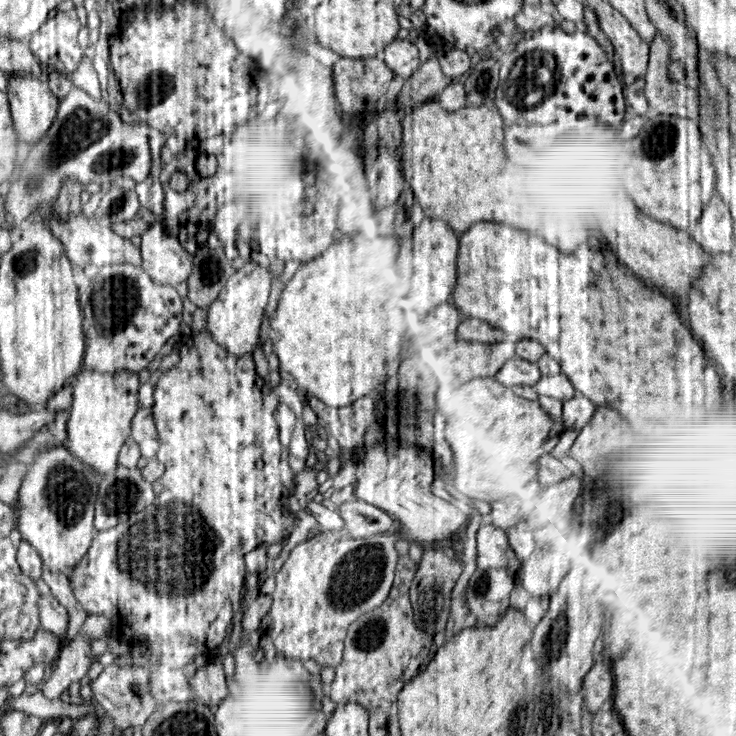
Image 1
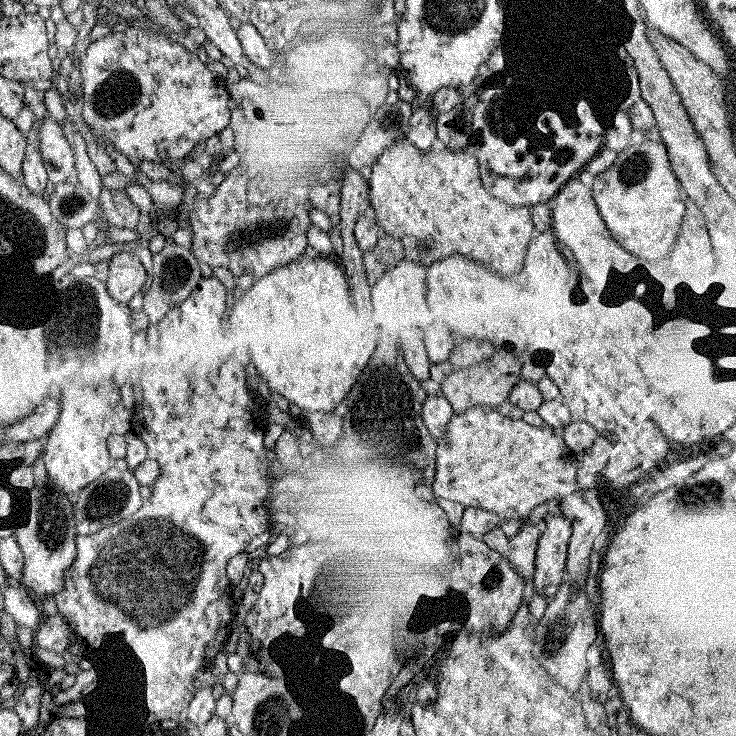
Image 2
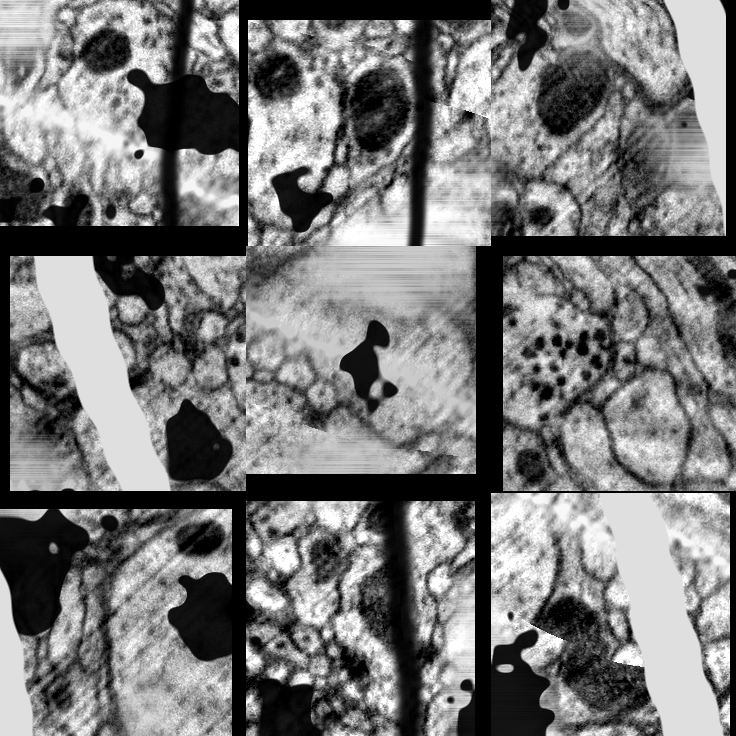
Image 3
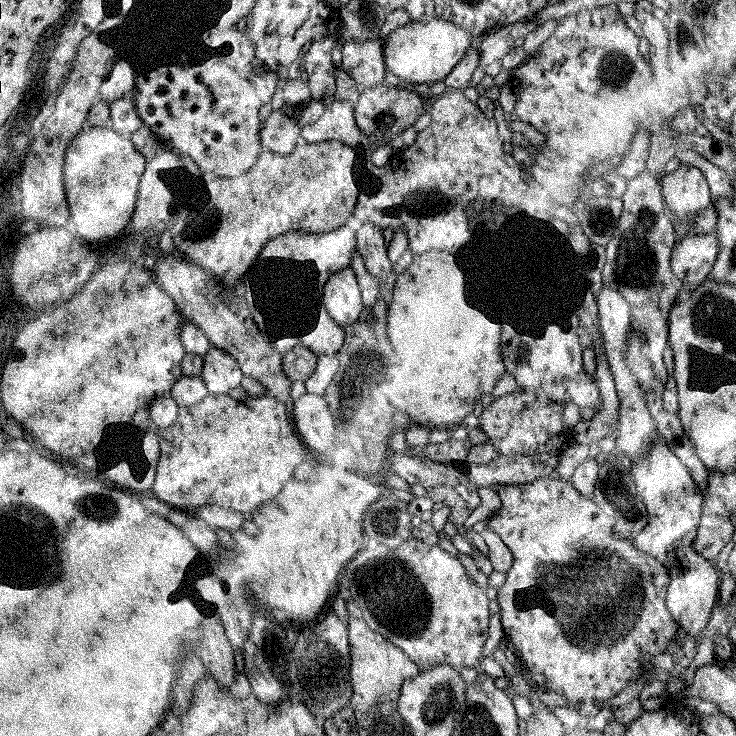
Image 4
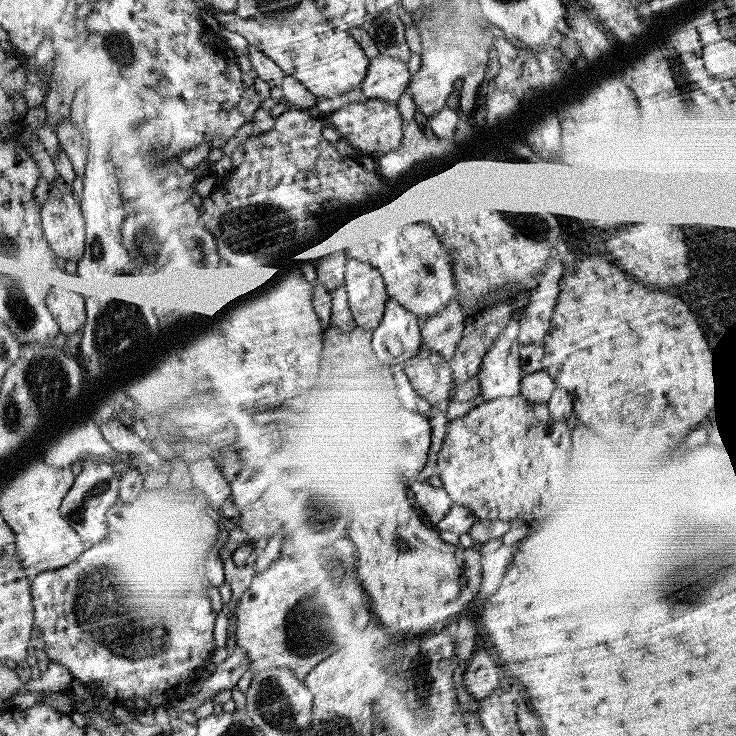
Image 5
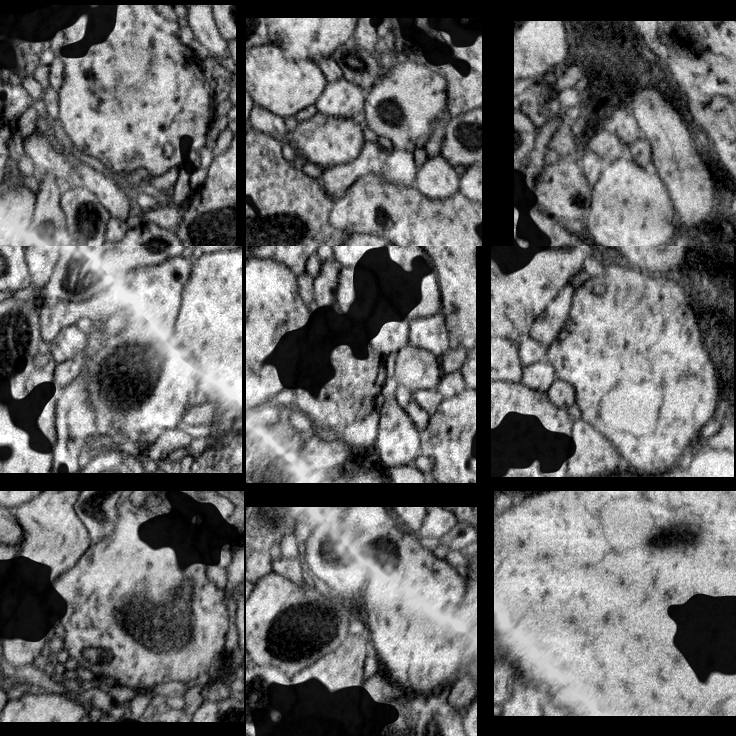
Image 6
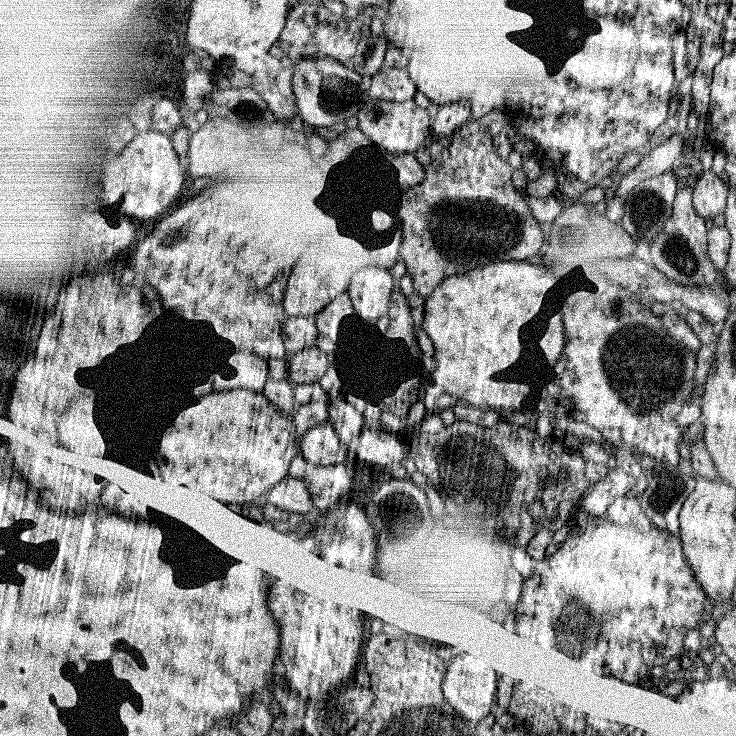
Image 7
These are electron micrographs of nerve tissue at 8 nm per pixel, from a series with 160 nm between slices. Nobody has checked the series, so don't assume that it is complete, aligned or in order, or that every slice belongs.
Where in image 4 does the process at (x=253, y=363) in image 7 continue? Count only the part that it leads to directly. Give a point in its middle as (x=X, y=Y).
(x=219, y=372)

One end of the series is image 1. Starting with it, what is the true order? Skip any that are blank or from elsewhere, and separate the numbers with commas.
1, 2, 3, 4, 5, 6, 7

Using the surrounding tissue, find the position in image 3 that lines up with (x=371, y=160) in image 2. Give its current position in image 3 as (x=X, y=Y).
(x=137, y=383)

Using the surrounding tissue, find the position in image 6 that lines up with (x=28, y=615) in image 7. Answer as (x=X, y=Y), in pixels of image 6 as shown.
(x=690, y=565)

